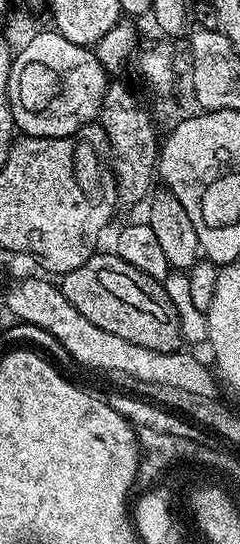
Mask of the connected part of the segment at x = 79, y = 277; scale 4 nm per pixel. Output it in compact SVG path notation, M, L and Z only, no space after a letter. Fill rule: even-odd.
M96 251L77 267L77 271L62 274L61 288L65 299L73 303L89 323L101 327L101 331L109 331L109 335L129 339L129 343L149 347L149 351L176 352L185 340L177 308L166 294L163 282L145 275L145 271L137 271L137 267L129 267L129 263L116 257L114 252L103 252Z

